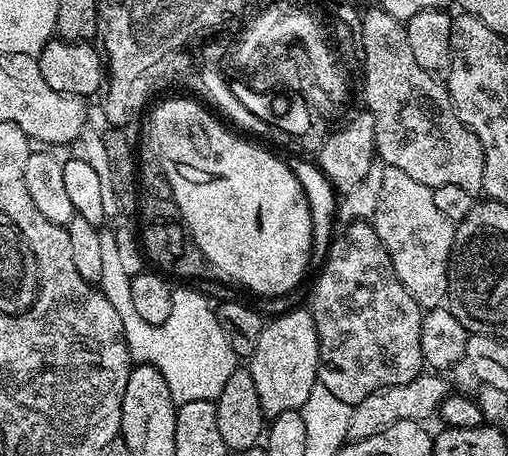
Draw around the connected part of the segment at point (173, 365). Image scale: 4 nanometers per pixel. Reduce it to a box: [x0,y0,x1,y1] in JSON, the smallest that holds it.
[97,228,237,404]

